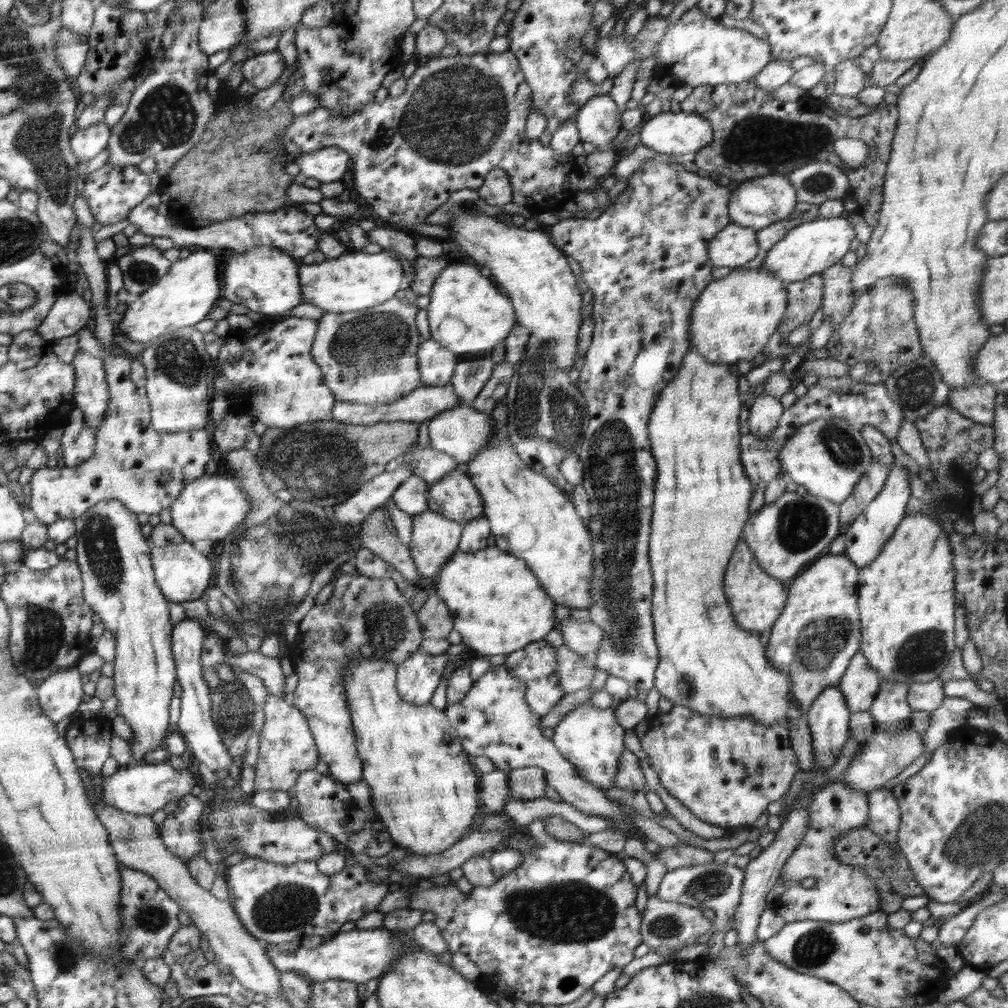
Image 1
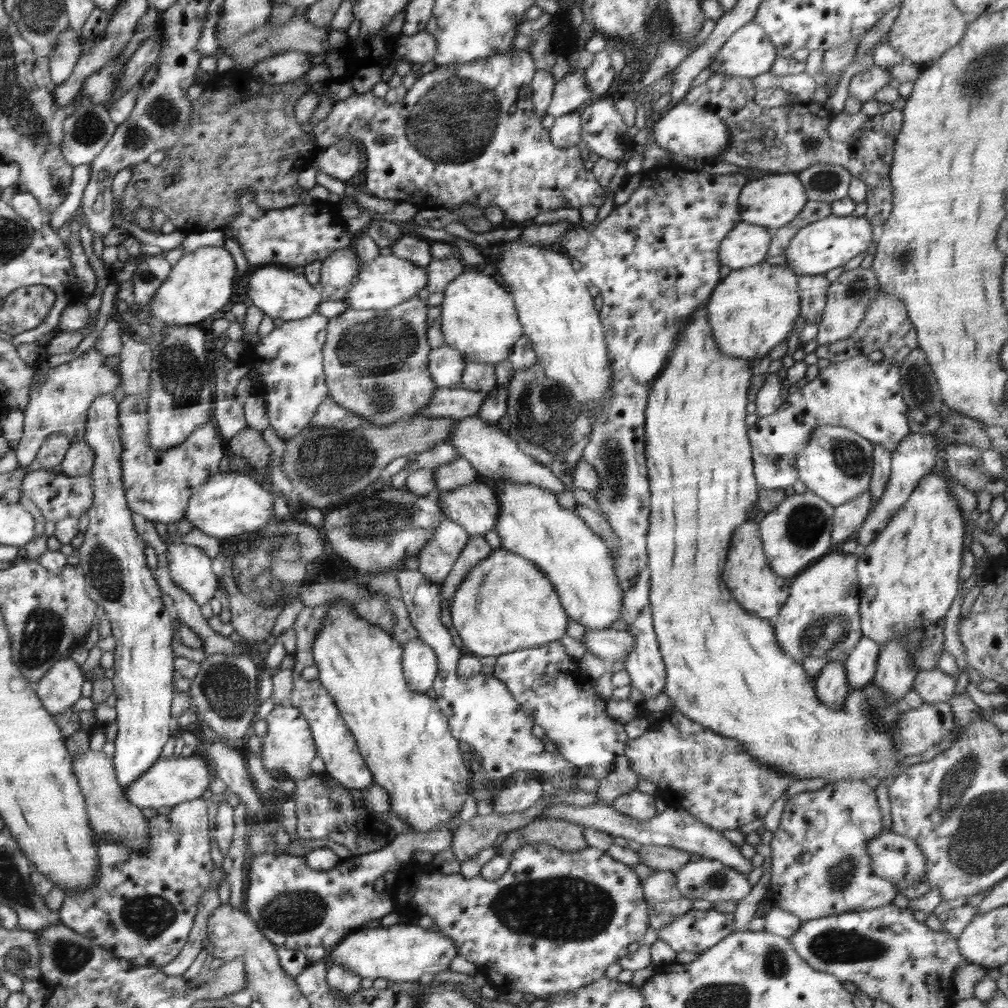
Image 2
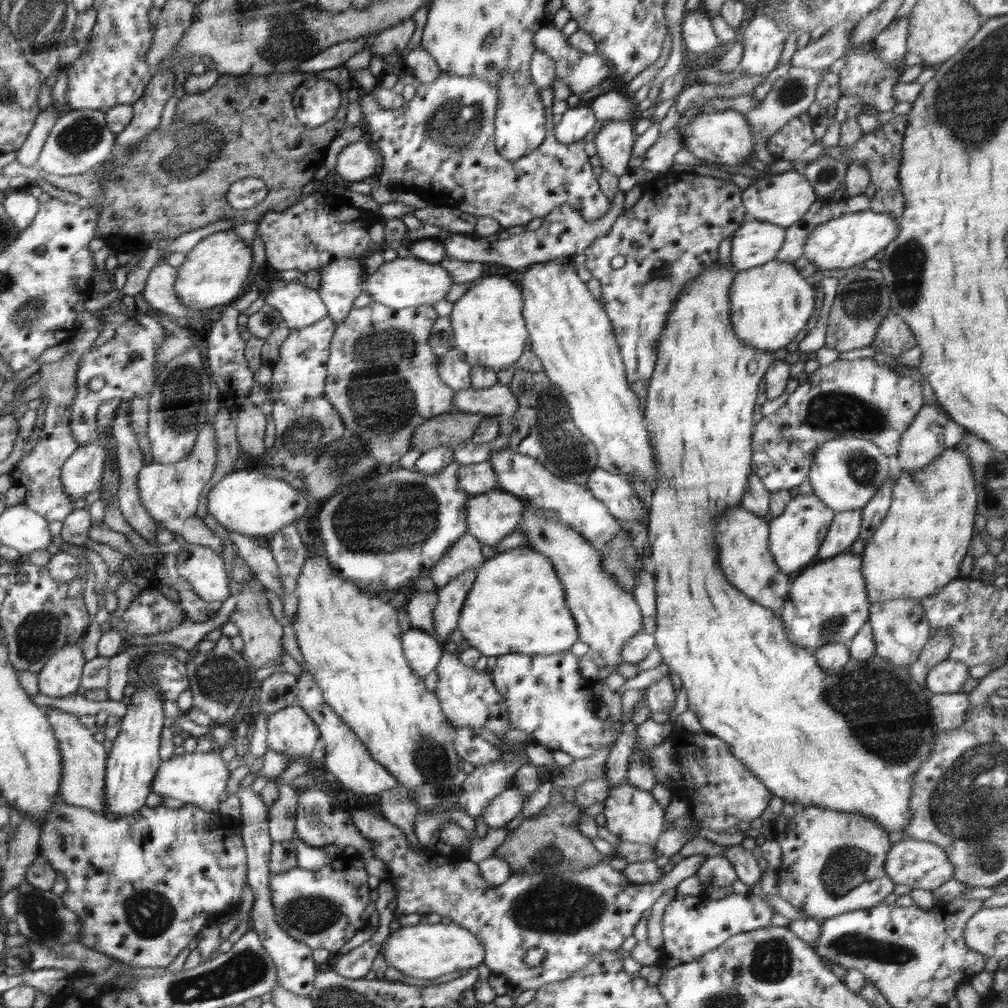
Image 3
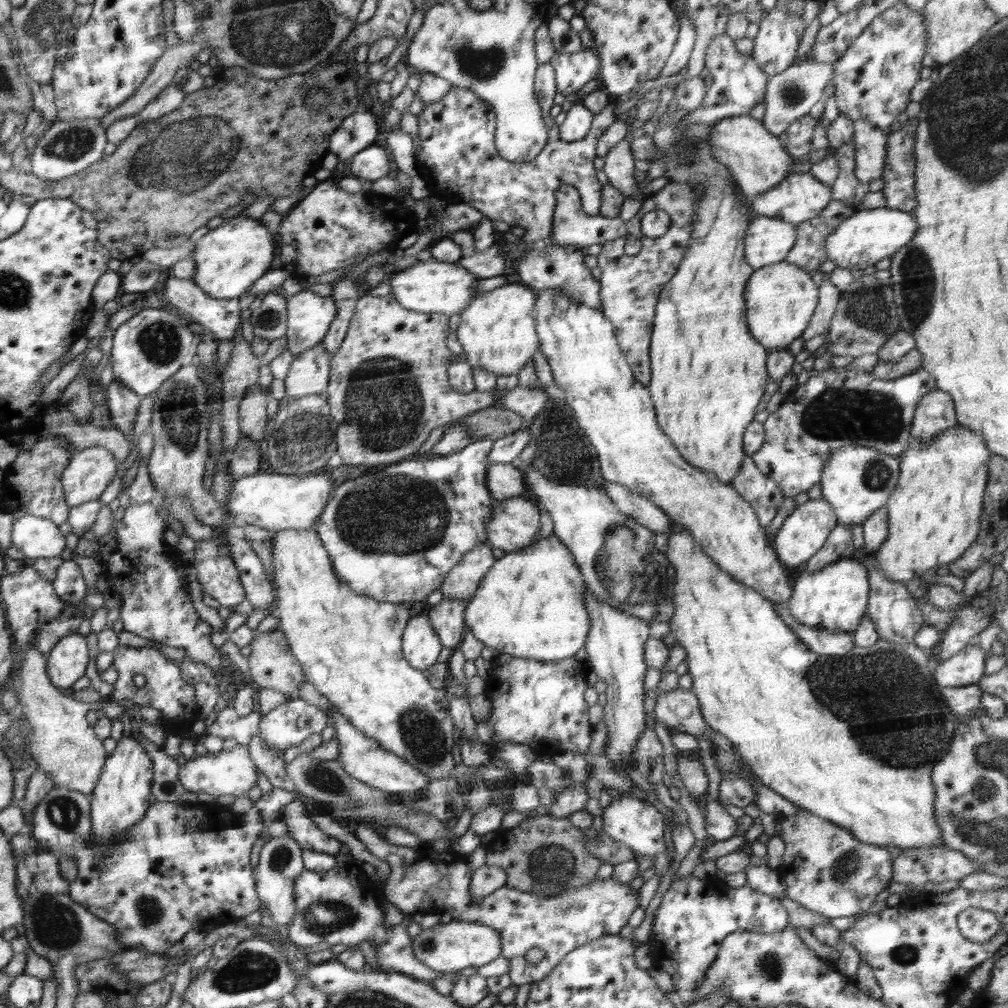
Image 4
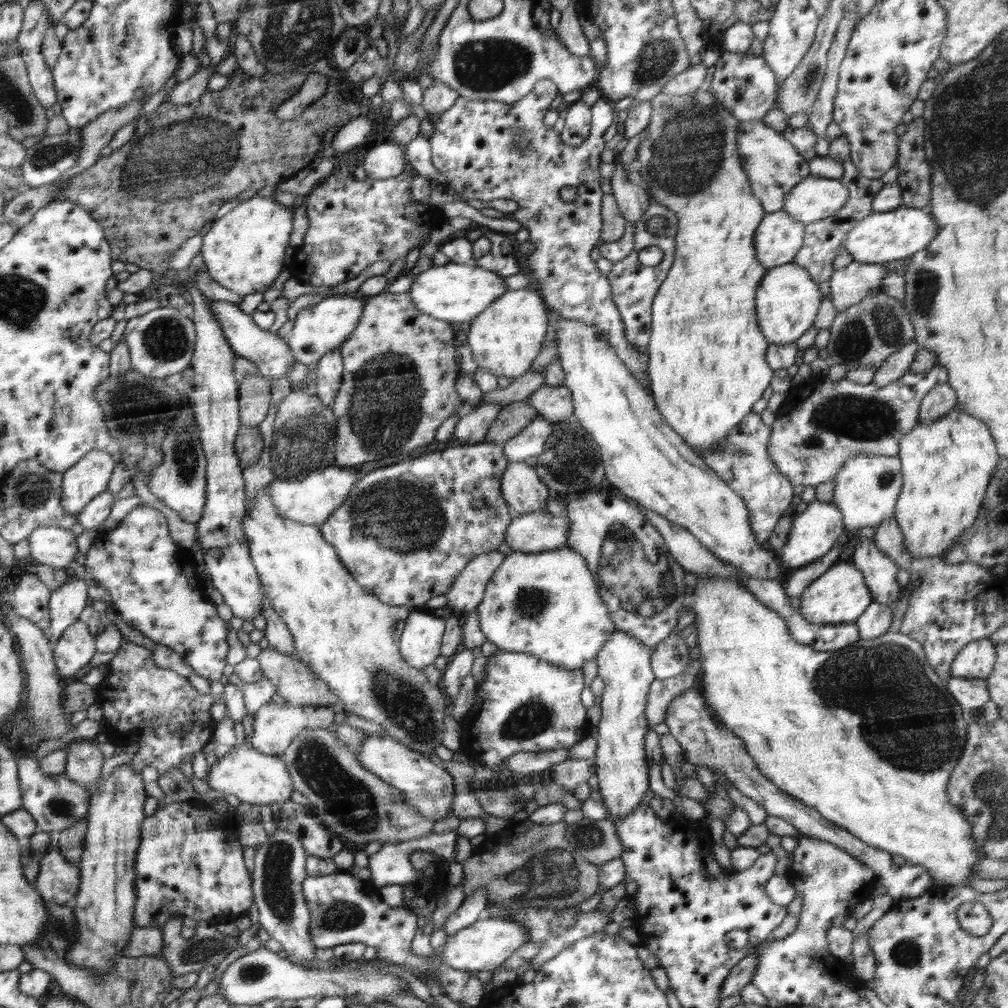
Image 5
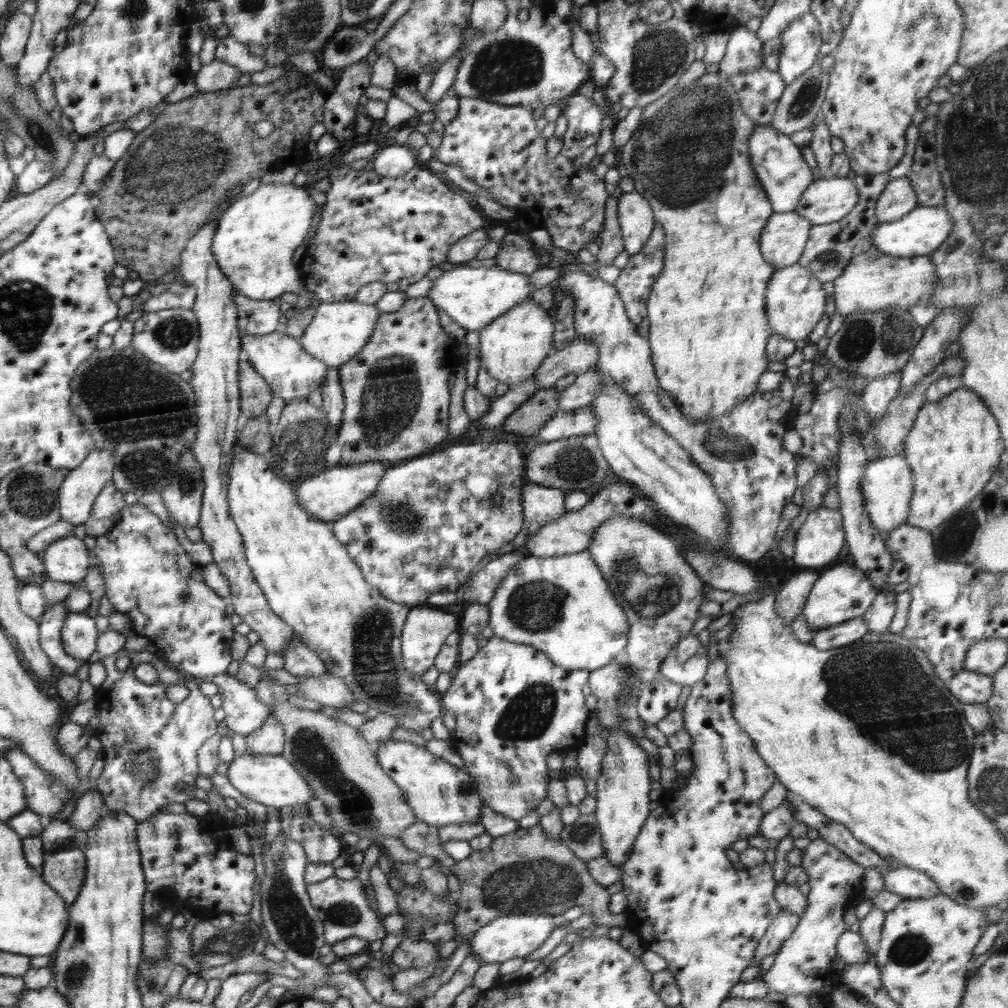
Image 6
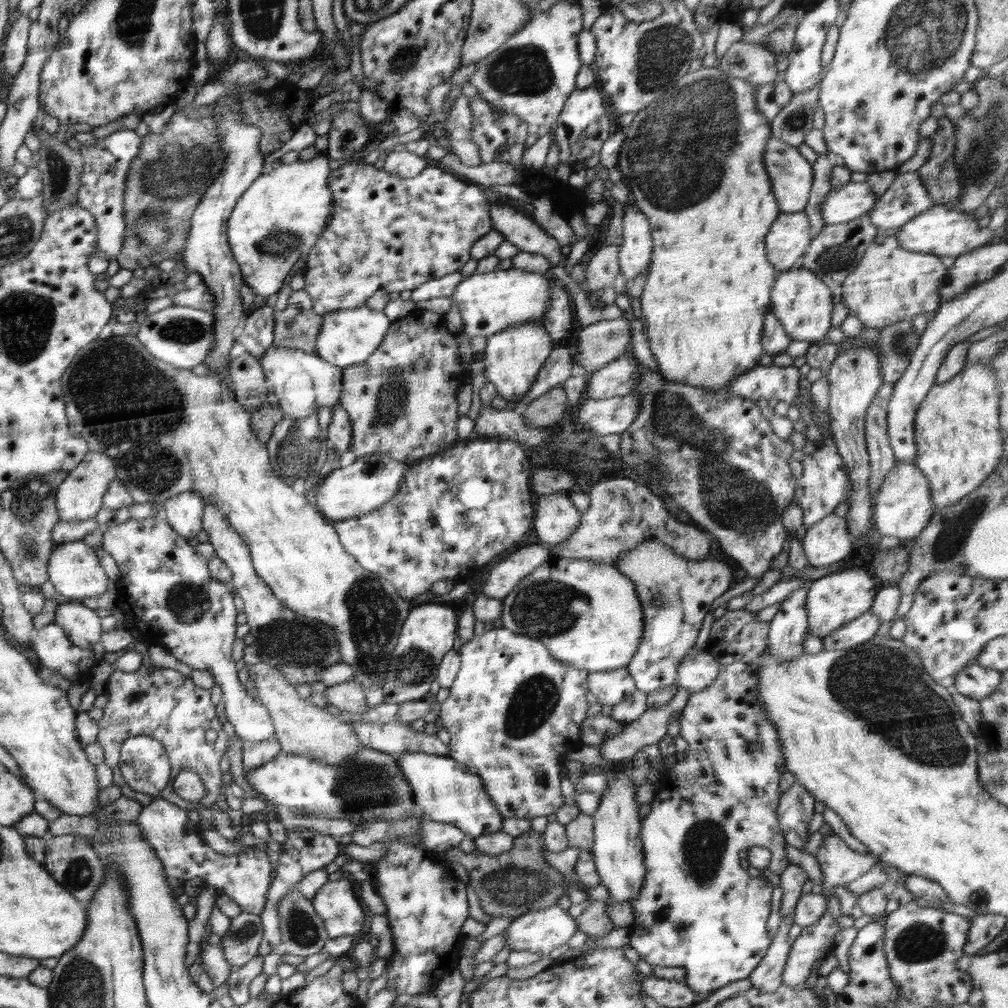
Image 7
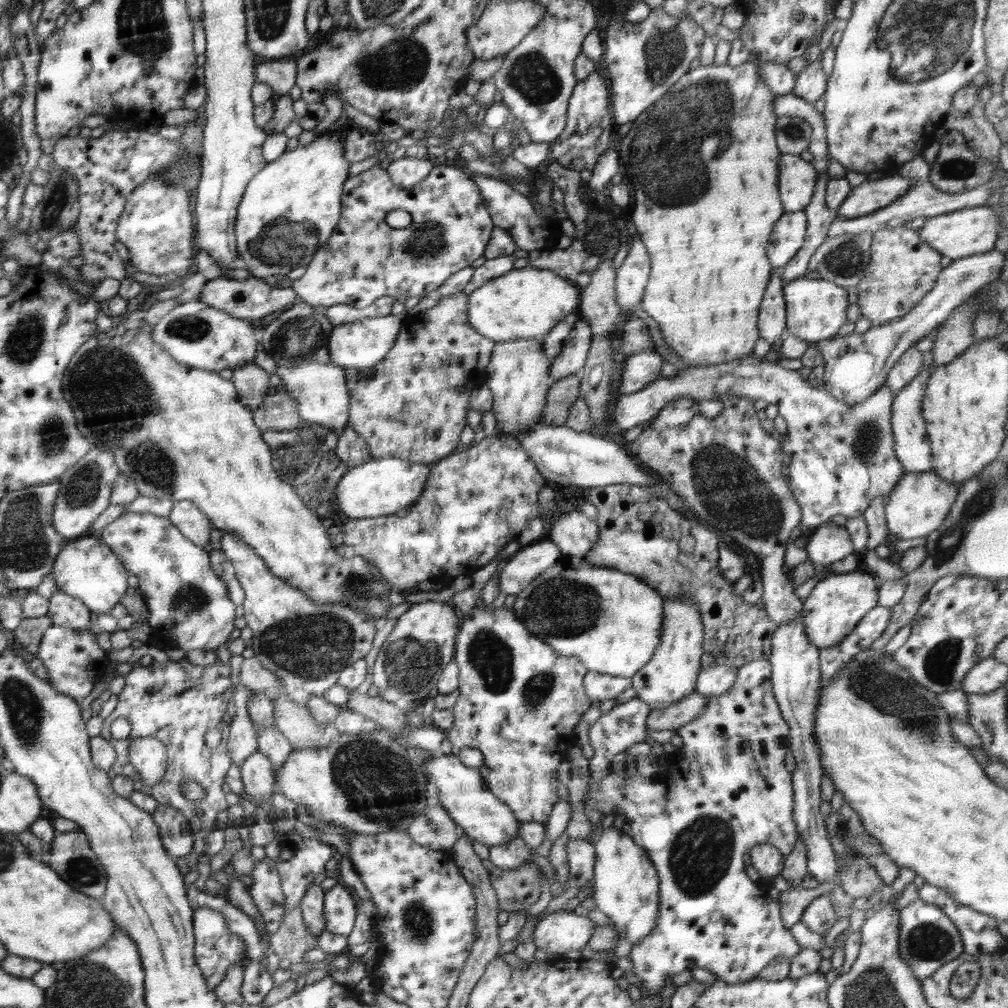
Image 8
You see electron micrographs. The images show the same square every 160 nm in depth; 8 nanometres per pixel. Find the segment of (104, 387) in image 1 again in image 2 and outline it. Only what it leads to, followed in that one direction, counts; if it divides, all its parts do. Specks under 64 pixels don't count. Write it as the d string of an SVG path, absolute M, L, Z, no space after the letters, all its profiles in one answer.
M113 394L98 395L88 410L85 441L96 453L93 478L93 507L88 510L90 525L77 552L84 570L86 592L98 604L112 625L116 640L113 694L116 695L117 737L114 764L118 784L124 789L136 783L157 762L162 746L170 738L171 704L174 696L174 652L172 618L162 604L157 580L152 578L144 558L144 541L134 529L129 502L122 484L120 404Z

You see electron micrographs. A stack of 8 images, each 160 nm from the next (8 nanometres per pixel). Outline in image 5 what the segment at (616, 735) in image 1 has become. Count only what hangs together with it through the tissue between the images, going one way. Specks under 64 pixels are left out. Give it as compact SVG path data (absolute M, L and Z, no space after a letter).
M497 648L487 660L484 676L477 685L476 702L468 713L468 717L471 719L470 728L475 728L472 732L472 738L476 738L474 740L476 744L474 748L477 750L475 758L484 767L507 775L508 788L500 791L504 791L509 797L522 803L524 808L527 800L520 798L521 794L513 788L513 784L510 782L517 773L511 772L510 767L506 767L509 765L507 758L522 751L539 753L559 748L568 749L590 735L593 725L588 723L587 708L584 707L581 699L581 692L586 688L584 687L583 673L581 668L570 670L540 660L528 652L508 652Z

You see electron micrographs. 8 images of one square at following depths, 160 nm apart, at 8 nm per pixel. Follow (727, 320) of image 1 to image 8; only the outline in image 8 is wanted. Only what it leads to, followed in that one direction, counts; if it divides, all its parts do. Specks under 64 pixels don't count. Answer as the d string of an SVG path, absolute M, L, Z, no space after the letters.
M804 276L784 284L783 292L787 331L800 338L800 340L806 340L806 342L811 344L820 340L830 339L836 336L843 324L846 324L846 311L850 302L848 302L848 294L844 287L823 278L810 279Z

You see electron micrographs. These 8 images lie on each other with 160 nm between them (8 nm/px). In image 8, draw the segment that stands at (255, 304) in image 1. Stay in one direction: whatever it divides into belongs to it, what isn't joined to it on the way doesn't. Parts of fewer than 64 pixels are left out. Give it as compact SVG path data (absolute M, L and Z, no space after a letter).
M404 311L397 315L360 319L350 324L332 327L329 338L329 362L345 370L366 368L378 364L392 348L406 316L408 314Z

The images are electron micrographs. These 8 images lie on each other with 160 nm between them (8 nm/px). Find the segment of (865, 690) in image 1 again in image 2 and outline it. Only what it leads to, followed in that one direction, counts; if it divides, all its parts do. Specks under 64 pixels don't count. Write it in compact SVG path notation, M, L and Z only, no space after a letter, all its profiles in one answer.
M862 636L849 657L843 662L849 686L861 688L871 683L877 669L877 658L880 651L878 644Z

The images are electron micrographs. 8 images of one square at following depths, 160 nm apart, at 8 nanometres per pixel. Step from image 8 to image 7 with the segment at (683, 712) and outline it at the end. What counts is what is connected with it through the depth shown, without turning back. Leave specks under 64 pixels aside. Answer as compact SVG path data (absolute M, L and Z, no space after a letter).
M679 686L675 697L664 706L647 709L640 718L624 726L622 733L606 739L600 746L600 758L629 762L644 746L658 744L667 734L668 724L681 715L691 692Z

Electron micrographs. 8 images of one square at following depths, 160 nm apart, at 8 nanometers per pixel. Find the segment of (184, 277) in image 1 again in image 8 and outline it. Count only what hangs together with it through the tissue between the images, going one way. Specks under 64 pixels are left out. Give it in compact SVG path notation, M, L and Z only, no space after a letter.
M335 130L316 135L308 146L284 152L274 162L266 164L245 188L244 198L237 208L237 254L244 260L252 277L268 278L283 274L312 262L317 250L330 238L341 215L341 196L350 163L344 155L343 137Z

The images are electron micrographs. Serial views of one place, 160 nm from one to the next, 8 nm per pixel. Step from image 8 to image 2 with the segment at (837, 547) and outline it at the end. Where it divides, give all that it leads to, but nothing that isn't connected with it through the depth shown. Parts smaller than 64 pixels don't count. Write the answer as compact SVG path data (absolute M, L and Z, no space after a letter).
M814 492L792 494L784 497L777 508L757 518L758 533L770 569L780 577L792 579L792 574L800 574L806 566L812 566L834 550L831 541L835 508Z

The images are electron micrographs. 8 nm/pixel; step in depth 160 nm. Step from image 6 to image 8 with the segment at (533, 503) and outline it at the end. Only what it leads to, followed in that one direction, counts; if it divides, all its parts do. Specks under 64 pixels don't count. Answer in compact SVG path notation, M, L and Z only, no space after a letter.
M564 512L550 528L550 541L561 550L564 557L585 557L592 545L598 544L598 524L581 512Z

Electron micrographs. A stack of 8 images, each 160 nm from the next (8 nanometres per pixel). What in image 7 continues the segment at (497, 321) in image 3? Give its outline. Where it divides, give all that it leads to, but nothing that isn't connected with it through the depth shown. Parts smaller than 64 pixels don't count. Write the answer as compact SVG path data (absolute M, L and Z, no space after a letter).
M524 323L501 330L487 337L483 361L485 376L497 390L497 394L508 401L521 401L548 355L553 351L549 332L540 323Z

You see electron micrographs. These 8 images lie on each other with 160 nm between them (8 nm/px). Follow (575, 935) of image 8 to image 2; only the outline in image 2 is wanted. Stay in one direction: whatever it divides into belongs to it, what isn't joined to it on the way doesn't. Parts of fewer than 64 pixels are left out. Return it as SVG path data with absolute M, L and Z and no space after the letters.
M400 922L389 927L377 926L355 930L337 945L328 949L322 962L339 964L360 978L386 978L391 982L418 982L427 976L434 976L449 968L450 962L458 956L457 946L441 932L429 928Z

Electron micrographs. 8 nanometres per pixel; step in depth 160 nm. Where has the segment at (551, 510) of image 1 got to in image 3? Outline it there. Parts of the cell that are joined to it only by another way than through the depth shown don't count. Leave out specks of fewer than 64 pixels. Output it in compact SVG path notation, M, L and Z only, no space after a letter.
M525 501L522 520L518 533L526 533L528 542L524 546L548 557L558 579L565 590L565 603L578 625L579 640L588 644L589 654L598 652L604 657L606 667L610 668L623 662L621 648L626 642L642 632L643 623L641 608L633 596L618 585L616 578L608 576L602 568L602 556L598 549L590 544L582 534L578 534L568 524L560 524L549 513L536 515L536 508Z

